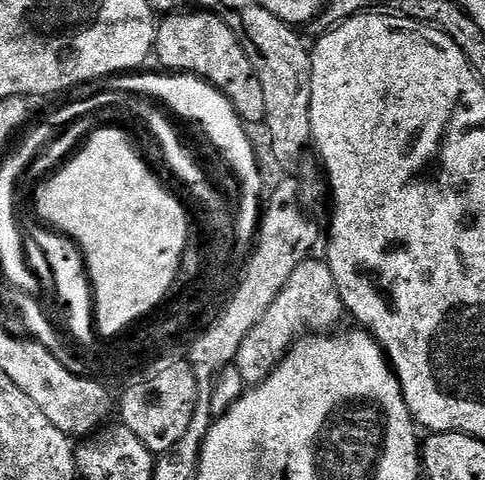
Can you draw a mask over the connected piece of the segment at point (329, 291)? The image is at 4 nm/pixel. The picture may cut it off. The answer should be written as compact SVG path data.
M326 260L303 261L289 276L285 287L281 287L277 299L269 303L260 321L245 335L233 364L237 371L241 371L243 382L251 387L257 386L282 363L296 341L304 335L323 335L334 330L334 325L342 317L345 317L343 300L339 297L337 283L333 283L333 271Z

